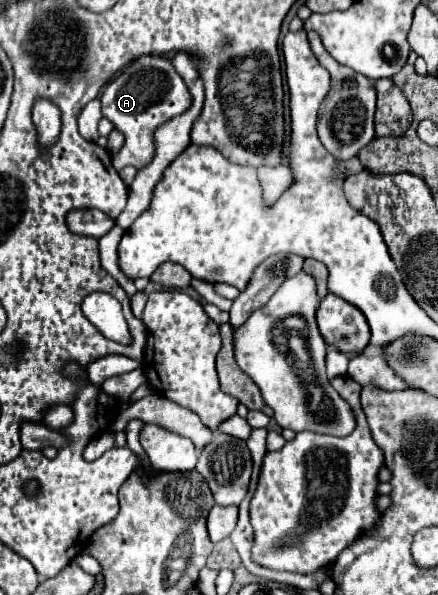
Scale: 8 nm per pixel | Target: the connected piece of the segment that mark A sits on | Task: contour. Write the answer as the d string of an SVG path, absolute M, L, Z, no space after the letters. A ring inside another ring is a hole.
M144 54L128 64L110 84L106 84L100 100L104 118L108 118L114 128L126 136L126 144L112 158L116 170L122 170L124 166L134 166L140 170L150 164L154 156L154 130L170 118L186 112L192 102L190 90L182 76L174 70L172 60L158 54ZM150 92L156 92L156 96Z

